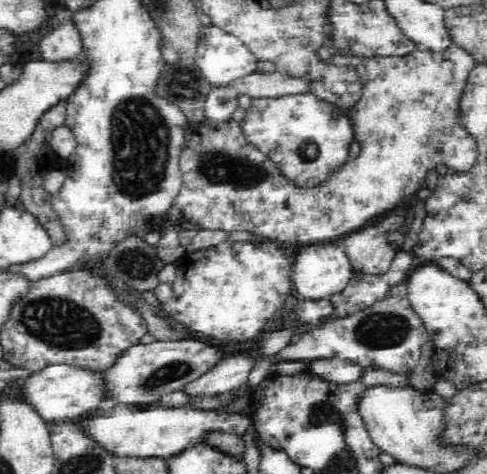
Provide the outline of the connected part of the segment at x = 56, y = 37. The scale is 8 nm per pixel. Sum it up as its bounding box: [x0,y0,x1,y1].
[40,17,84,60]

